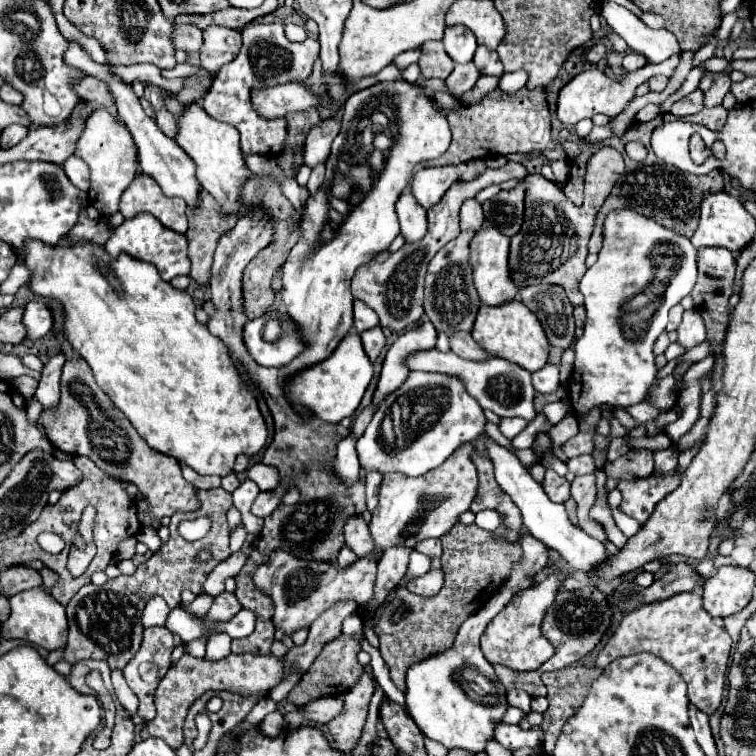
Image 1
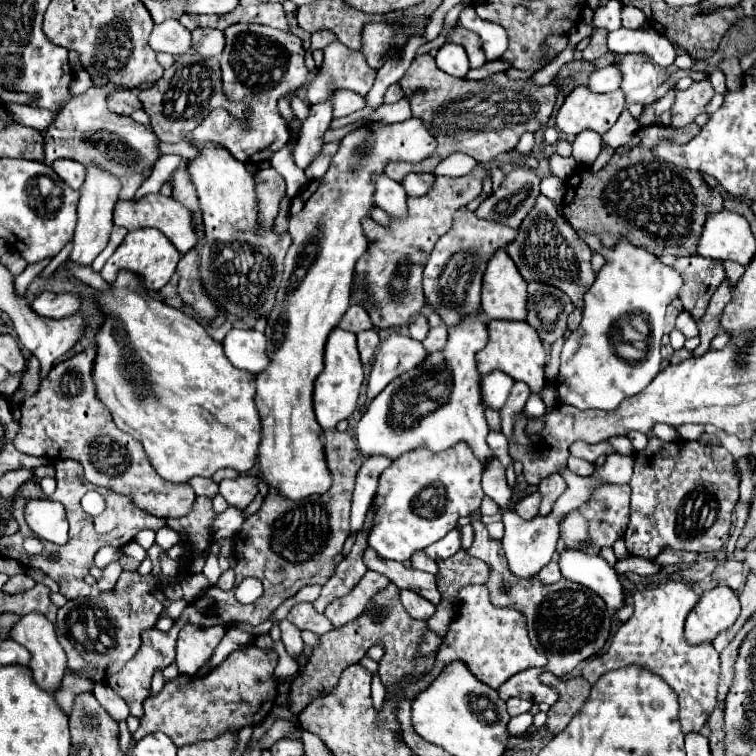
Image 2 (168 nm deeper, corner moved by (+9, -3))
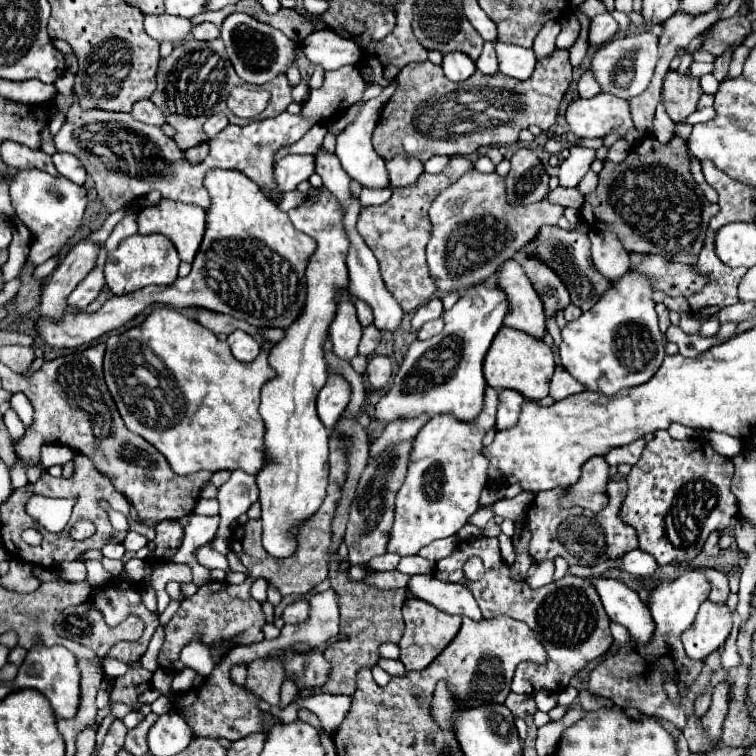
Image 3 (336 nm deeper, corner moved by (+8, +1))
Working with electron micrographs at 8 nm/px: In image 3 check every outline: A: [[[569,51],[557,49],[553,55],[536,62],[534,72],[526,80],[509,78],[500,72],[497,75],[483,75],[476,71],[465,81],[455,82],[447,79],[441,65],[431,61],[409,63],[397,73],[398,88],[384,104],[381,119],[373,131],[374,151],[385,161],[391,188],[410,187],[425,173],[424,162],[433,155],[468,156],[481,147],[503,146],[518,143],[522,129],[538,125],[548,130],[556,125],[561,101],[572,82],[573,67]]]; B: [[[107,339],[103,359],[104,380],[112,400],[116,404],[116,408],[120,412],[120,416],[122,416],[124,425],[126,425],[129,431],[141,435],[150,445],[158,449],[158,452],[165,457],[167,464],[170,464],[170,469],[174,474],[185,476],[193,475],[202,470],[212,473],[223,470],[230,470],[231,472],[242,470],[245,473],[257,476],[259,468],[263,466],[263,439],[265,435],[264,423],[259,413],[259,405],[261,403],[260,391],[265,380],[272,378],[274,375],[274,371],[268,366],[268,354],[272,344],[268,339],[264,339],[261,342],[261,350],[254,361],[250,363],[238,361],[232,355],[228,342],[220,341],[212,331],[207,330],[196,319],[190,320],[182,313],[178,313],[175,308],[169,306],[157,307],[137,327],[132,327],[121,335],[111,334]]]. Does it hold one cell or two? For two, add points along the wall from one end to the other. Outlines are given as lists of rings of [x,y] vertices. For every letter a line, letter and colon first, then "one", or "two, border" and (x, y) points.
A: two, border (385, 162), (398, 154), (404, 154), (406, 156), (414, 156), (423, 164)
B: one

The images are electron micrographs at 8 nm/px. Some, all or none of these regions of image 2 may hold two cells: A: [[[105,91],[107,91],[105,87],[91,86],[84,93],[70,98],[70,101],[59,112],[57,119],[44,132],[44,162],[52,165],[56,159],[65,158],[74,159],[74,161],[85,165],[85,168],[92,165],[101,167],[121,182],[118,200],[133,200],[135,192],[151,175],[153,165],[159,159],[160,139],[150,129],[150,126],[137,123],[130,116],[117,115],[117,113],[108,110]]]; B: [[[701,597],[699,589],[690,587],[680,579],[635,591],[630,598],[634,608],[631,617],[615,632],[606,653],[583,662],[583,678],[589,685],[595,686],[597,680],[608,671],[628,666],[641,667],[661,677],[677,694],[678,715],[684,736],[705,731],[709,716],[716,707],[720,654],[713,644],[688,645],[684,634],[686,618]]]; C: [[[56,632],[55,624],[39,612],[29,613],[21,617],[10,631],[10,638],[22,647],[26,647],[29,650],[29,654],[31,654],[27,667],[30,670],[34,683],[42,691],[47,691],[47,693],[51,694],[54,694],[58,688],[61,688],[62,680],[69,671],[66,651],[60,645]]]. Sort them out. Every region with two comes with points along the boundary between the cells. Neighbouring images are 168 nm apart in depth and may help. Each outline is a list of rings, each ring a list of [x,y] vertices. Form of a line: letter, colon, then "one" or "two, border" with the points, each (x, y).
A: one
B: one
C: one

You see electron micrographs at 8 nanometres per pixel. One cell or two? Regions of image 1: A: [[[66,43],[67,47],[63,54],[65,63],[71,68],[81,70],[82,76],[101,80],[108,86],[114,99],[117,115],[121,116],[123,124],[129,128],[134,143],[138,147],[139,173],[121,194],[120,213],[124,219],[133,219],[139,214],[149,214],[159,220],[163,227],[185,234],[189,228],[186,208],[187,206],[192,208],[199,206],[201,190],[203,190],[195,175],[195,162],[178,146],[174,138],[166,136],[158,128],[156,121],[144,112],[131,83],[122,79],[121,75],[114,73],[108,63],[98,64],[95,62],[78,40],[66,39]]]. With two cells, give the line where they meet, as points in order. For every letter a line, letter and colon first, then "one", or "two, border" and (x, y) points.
A: two, border (139, 171), (141, 170), (149, 175), (168, 196), (179, 196), (187, 205)

